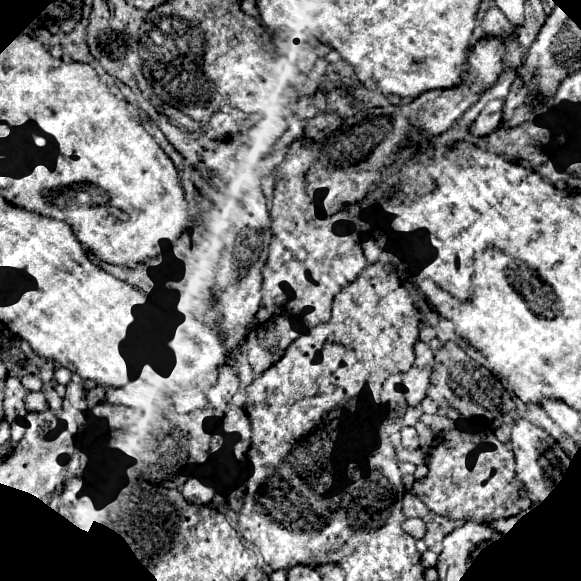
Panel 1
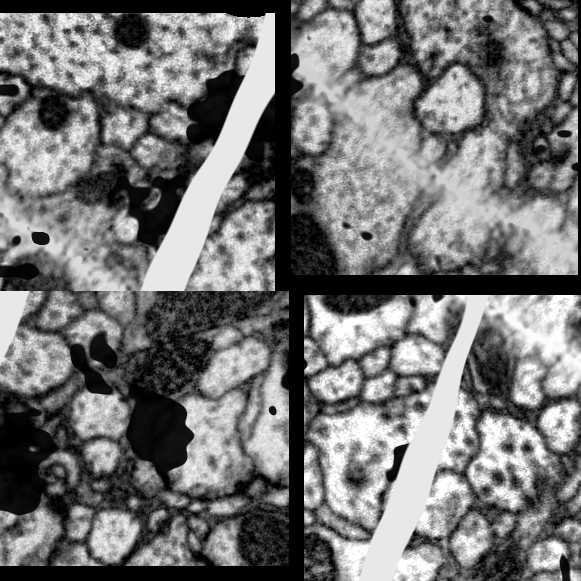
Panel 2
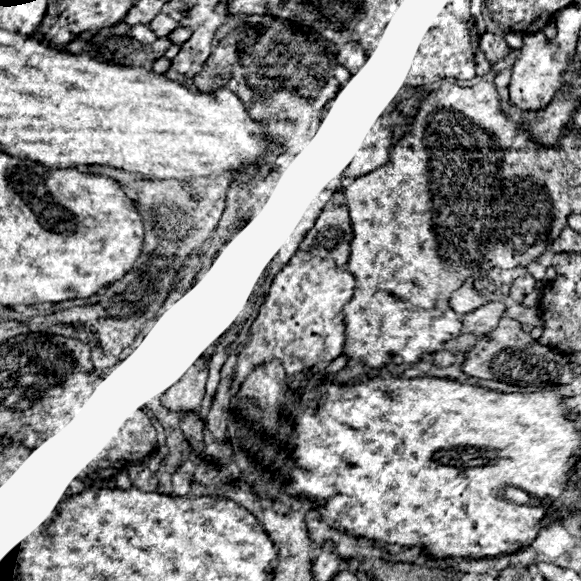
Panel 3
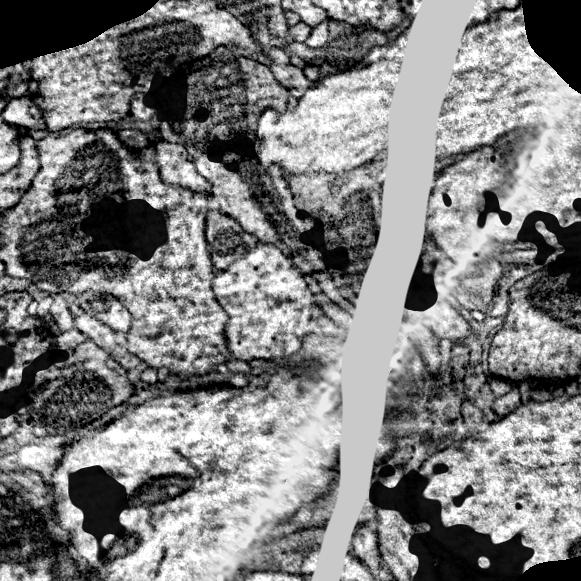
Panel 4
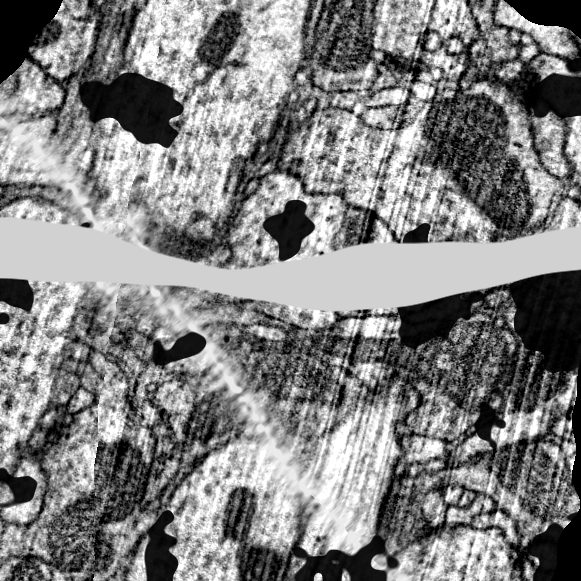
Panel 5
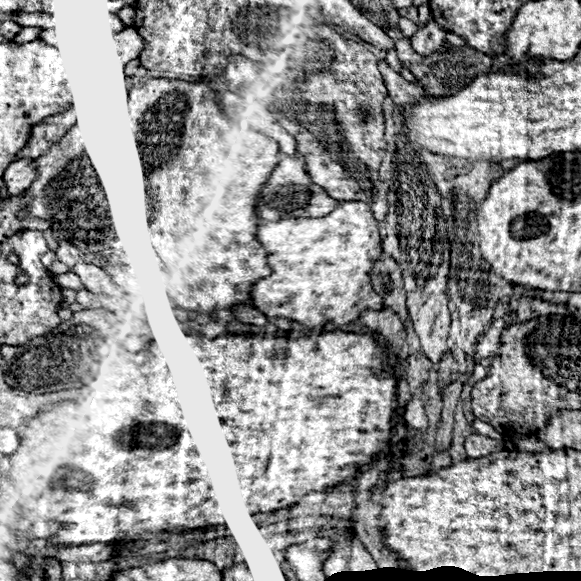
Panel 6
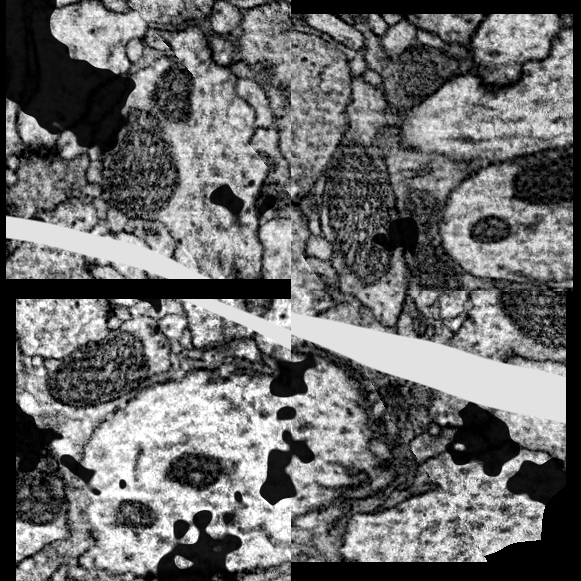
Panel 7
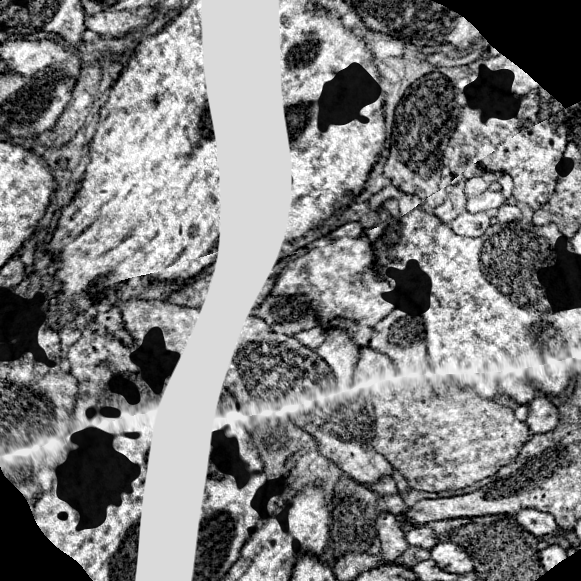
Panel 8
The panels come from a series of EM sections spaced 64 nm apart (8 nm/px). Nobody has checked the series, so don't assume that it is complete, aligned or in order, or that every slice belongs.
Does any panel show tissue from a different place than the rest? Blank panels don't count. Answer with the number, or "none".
2

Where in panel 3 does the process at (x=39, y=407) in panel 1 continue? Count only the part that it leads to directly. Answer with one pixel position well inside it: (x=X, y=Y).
(x=162, y=25)

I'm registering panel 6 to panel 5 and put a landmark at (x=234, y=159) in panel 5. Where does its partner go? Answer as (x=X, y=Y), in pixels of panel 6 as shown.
(x=271, y=358)

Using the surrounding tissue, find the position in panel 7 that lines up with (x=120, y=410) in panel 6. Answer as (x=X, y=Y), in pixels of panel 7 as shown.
(x=161, y=446)

